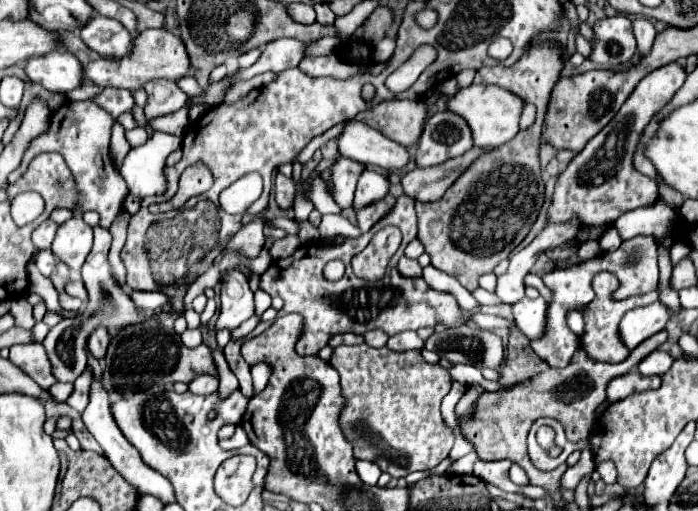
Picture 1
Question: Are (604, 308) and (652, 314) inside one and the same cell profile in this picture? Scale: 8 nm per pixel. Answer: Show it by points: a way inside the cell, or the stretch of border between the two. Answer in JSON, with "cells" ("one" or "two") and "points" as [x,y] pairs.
{"cells":"two","points":[[630,350],[621,339],[619,323],[623,320],[625,313],[628,313],[631,309],[635,309],[638,306],[647,306],[659,300]]}

